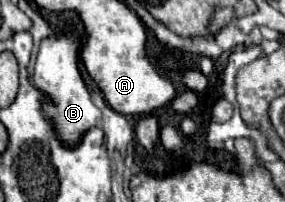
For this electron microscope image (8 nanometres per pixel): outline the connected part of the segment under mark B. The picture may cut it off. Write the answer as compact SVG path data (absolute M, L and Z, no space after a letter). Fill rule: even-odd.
M70 32L62 36L50 36L42 40L40 52L36 58L36 70L34 70L34 86L44 92L44 102L42 102L42 112L54 126L56 138L66 146L66 148L76 148L84 134L92 130L100 118L102 112L96 108L96 104L90 100L90 94L84 86L84 80L78 70L78 46L80 46L80 36Z

